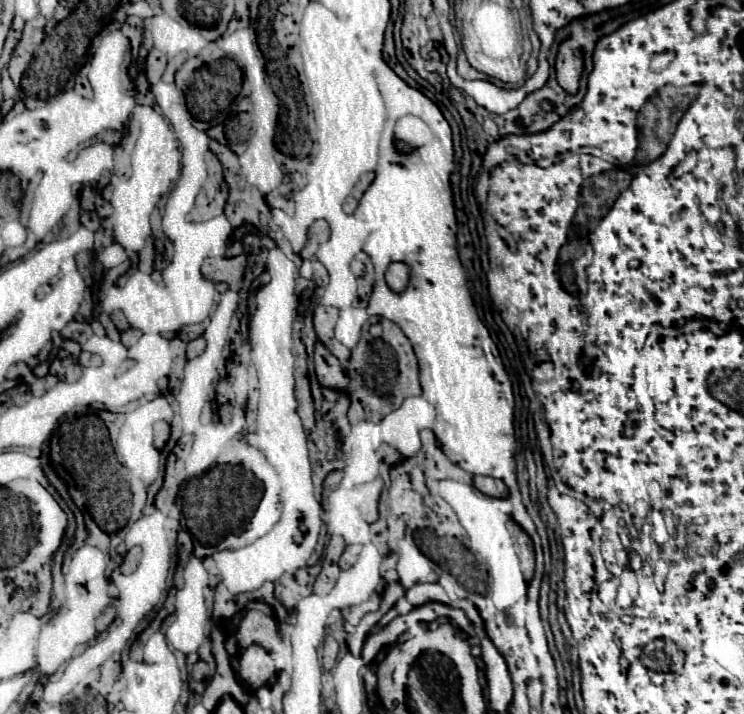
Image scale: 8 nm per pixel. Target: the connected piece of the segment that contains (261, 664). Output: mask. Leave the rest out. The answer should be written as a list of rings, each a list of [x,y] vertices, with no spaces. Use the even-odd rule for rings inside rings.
[[[252,645],[244,649],[238,663],[240,663],[240,677],[252,691],[268,685],[268,681],[276,673],[272,655],[264,651],[260,645]]]

